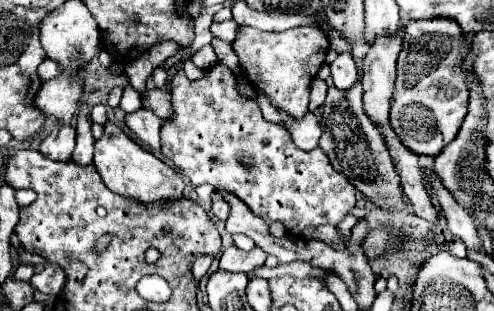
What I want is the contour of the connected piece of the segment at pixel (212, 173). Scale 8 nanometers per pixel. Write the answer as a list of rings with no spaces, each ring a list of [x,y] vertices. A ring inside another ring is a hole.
[[[215,63],[209,69],[203,69],[203,77],[197,81],[187,79],[185,71],[179,69],[171,77],[171,105],[173,115],[167,119],[161,127],[161,151],[167,159],[173,161],[173,165],[189,177],[193,187],[199,187],[203,183],[209,183],[215,187],[215,191],[227,191],[237,195],[257,217],[261,217],[265,223],[279,221],[285,225],[285,229],[305,241],[319,239],[327,243],[333,249],[345,249],[349,243],[349,237],[343,237],[337,229],[337,225],[345,219],[345,215],[355,207],[355,187],[337,173],[325,153],[307,153],[299,149],[289,131],[283,125],[271,123],[263,119],[259,105],[255,99],[247,99],[239,93],[237,77],[233,71],[223,65]],[[249,157],[253,163],[251,167],[245,167],[239,159]]]

